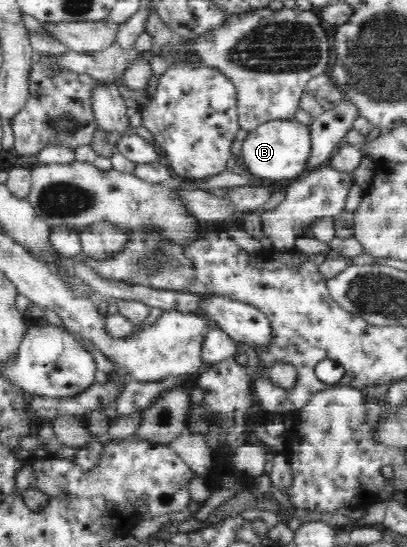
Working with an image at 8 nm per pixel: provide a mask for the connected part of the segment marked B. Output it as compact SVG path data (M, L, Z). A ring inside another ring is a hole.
M294 118L286 121L272 121L250 132L243 141L243 163L252 176L270 183L280 179L294 182L310 172L312 161L312 133L310 127Z

